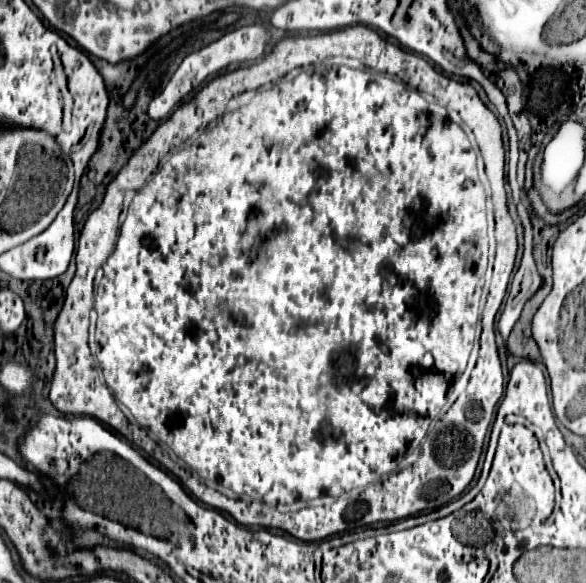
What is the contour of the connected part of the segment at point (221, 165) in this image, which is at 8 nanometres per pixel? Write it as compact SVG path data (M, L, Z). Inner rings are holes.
M357 24L357 26L346 26L346 27L343 27L343 28L337 28L337 29L335 29L335 30L333 30L333 32L329 32L329 31L315 31L315 30L310 30L310 31L305 31L305 32L303 32L303 36L288 36L288 35L286 35L286 36L285 36L285 37L287 37L287 38L283 38L283 40L279 40L279 42L277 42L277 44L275 44L275 46L273 46L273 48L271 48L271 52L269 52L269 54L265 54L265 56L263 56L263 58L261 58L261 60L259 60L259 62L255 62L255 65L253 65L253 66L249 66L249 68L239 68L239 69L237 69L237 70L234 70L234 71L231 71L231 72L229 72L229 71L227 71L227 72L225 72L225 73L224 73L224 74L221 74L221 75L220 75L220 74L219 74L219 75L218 75L218 76L216 76L216 77L215 77L215 78L214 78L214 79L213 79L213 80L212 80L212 81L211 81L211 82L209 82L209 83L208 83L208 84L207 84L207 85L206 85L206 86L205 86L205 87L204 87L204 88L203 88L203 89L202 89L202 90L201 90L201 91L200 91L200 90L199 90L199 91L198 91L198 92L197 92L197 94L196 94L196 95L195 95L195 96L194 96L194 98L193 98L193 99L192 99L192 100L190 100L190 101L184 101L184 102L182 102L182 103L181 103L181 104L180 104L180 106L179 106L179 107L178 107L178 108L177 108L177 110L176 110L176 111L175 111L175 112L174 112L174 113L173 113L173 114L172 114L172 115L171 115L171 117L170 117L170 118L169 118L169 119L167 119L167 120L165 120L165 121L163 121L163 122L162 122L162 123L161 123L161 124L160 124L160 125L159 125L159 126L158 126L158 127L157 127L157 129L156 129L156 130L155 130L155 131L154 131L154 133L153 133L153 134L152 134L152 135L151 135L151 137L150 137L150 138L149 138L149 139L148 139L148 140L147 140L147 141L146 141L146 142L145 142L145 143L144 143L144 144L143 144L143 145L142 145L142 146L141 146L141 147L140 147L140 148L138 148L138 149L137 149L137 150L136 150L136 151L135 151L135 152L134 152L134 154L133 154L133 155L132 155L132 156L131 156L131 157L130 157L130 158L129 158L129 160L128 160L128 162L127 162L127 164L126 164L126 165L125 165L125 166L124 166L124 167L123 167L123 168L122 168L122 169L121 169L121 170L120 170L120 172L119 172L119 174L118 174L118 175L117 175L117 178L115 178L115 180L113 180L113 182L111 182L111 184L109 184L109 186L107 186L107 194L105 194L105 198L103 198L103 202L101 202L101 206L99 206L99 208L97 208L97 210L95 210L95 212L91 212L91 214L89 214L89 218L87 218L87 222L85 222L85 226L83 226L83 230L81 230L81 236L79 236L79 246L77 246L77 272L75 272L75 278L73 278L73 280L71 280L71 284L69 284L69 288L67 288L67 294L65 294L65 302L63 302L63 308L61 308L61 312L59 312L59 316L57 316L57 320L55 320L55 328L53 328L53 330L55 330L55 358L57 358L57 366L55 366L55 374L53 374L53 382L51 382L51 394L49 394L49 398L51 398L51 402L53 402L53 406L55 406L55 408L57 408L57 410L59 410L59 412L63 412L63 414L67 414L67 416L71 416L71 414L81 414L81 416L93 416L93 418L95 418L95 420L97 420L97 422L101 422L101 424L105 424L105 426L111 426L111 428L113 428L113 430L115 430L115 432L117 432L117 434L121 434L121 436L123 436L123 438L125 438L125 440L127 440L127 442L131 442L131 444L135 444L135 446L139 446L139 448L141 448L141 450L145 450L145 452L147 452L147 454L149 454L149 456L151 456L151 458L155 458L155 460L157 460L157 462L159 462L159 464L161 464L161 466L165 466L165 468L167 468L167 470L169 470L169 472L173 472L173 474L175 474L175 476L177 476L177 478L179 478L179 482L181 482L181 484L183 484L183 486L187 486L187 488L189 488L189 490L191 490L191 492L193 492L193 494L195 494L195 496L197 496L197 498L199 498L199 500L201 500L201 502L205 502L205 504L209 504L209 506L213 506L213 508L219 508L219 510L223 510L223 512L229 512L229 514L230 514L230 515L231 515L231 517L232 517L232 518L233 518L233 520L234 520L234 521L235 521L235 522L236 522L236 523L238 523L238 524L239 524L239 525L241 525L241 526L263 526L263 528L279 528L279 530L283 530L283 532L287 532L287 534L291 534L291 536L295 536L295 538L299 538L299 540L303 540L303 542L319 542L319 540L325 540L325 538L327 538L327 536L333 536L333 534L339 534L339 532L351 532L351 530L357 530L357 528L363 528L363 526L369 526L369 524L377 524L377 522L395 522L395 520L403 520L403 518L409 518L409 516L415 516L415 514L417 514L417 512L423 512L423 510L437 510L437 508L441 508L441 506L445 506L445 504L447 504L447 502L451 502L451 500L455 500L455 498L457 498L457 496L459 496L459 494L461 494L461 492L463 492L463 490L465 490L465 488L467 488L467 486L469 486L469 482L471 482L471 480L473 480L473 477L474 477L474 475L475 475L475 471L476 471L476 468L477 468L477 465L478 465L478 462L479 462L479 456L481 456L481 454L482 454L482 450L483 450L483 443L484 443L484 440L485 440L485 436L486 436L486 434L487 434L487 430L489 430L489 426L491 426L491 422L493 422L493 410L495 410L495 404L497 404L497 402L499 402L499 398L501 398L501 394L503 394L503 372L501 372L501 362L499 362L499 352L497 352L497 344L495 344L495 314L497 314L497 310L499 310L499 306L501 306L501 302L503 302L503 296L505 296L505 290L507 290L507 284L509 284L509 282L510 282L510 279L511 279L511 273L512 273L512 271L513 271L513 264L515 264L515 254L517 254L517 234L515 234L515 224L513 224L513 220L511 220L511 216L509 216L509 210L507 210L507 194L505 194L505 182L504 182L504 171L505 171L505 148L503 148L503 128L501 128L501 124L499 124L499 120L497 120L497 116L495 116L495 114L493 114L493 112L491 112L491 110L489 110L489 108L487 108L487 106L485 106L485 104L483 104L483 102L481 102L481 98L479 98L479 94L477 94L477 92L475 92L475 88L473 88L473 86L471 86L471 84L461 84L461 82L457 82L457 80L453 80L453 78L447 78L447 76L443 76L443 74L441 74L441 72L437 72L437 70L435 70L435 68L433 68L433 66L431 66L431 64L429 64L429 62L427 62L427 60L425 60L425 58L421 58L421 56L417 56L417 53L415 53L415 52L411 52L411 51L407 51L407 50L405 50L405 49L404 49L404 48L402 48L402 47L400 47L400 46L397 46L397 45L396 45L396 44L394 44L394 43L392 43L392 42L390 42L390 41L389 41L389 40L388 40L388 39L386 39L386 38L384 38L384 36L383 36L383 35L382 35L382 34L381 34L381 36L382 36L382 37L381 37L381 36L379 36L379 33L378 33L378 29L375 29L375 28L372 28L372 27L369 27L369 26L365 26L365 25L363 25L363 26L361 26L361 25L363 25L363 24ZM124 191L130 191L130 192L132 192L132 193L136 193L136 192L137 192L137 194L135 194L135 198L133 198L133 202L131 202L131 206L129 206L129 212L127 212L127 218L125 218L125 222L123 222L123 226L121 226L121 232L119 232L119 229L120 229L120 225L121 225L121 224L120 224L120 222L119 222L119 217L120 217L120 214L121 214L121 213L122 213L122 211L123 211L123 210L124 210ZM495 240L497 240L497 242L499 242L499 240L511 240L511 242L513 242L513 244L511 244L511 250L507 250L507 248L501 248L501 244L495 244ZM101 266L103 266L103 270L105 270L105 276L103 276L103 280L101 280L101 286L99 286L99 290L97 290L97 296L95 296L95 310L97 310L97 314L99 314L99 316L97 316L97 322L96 322L96 334L95 334L95 337L96 337L96 341L97 341L97 342L98 342L98 344L99 344L99 346L100 346L100 350L99 350L99 351L98 351L98 353L97 353L97 354L96 354L96 355L97 355L97 360L98 360L98 365L99 365L99 366L98 366L98 367L99 367L99 369L100 369L100 371L101 371L101 374L102 374L102 375L101 375L101 377L100 377L100 380L99 380L99 374L97 374L97 372L95 372L95 368L93 368L93 358L91 358L91 352L89 352L89 346L87 346L87 328L89 328L89 324L90 324L90 320L89 320L89 317L90 317L90 312L91 312L91 310L92 310L92 309L93 309L93 306L94 306L94 285L95 285L95 284L94 284L94 281L95 281L95 272L97 272L97 270L99 270L99 268L101 268ZM465 368L467 368L467 369L468 369L468 370L470 370L470 371L471 371L471 380L469 380L469 384L467 384L467 388L465 388L465 390L458 390L458 385L457 385L457 378L455 378L455 376L459 376L459 374L463 374L463 372L465 372Z

